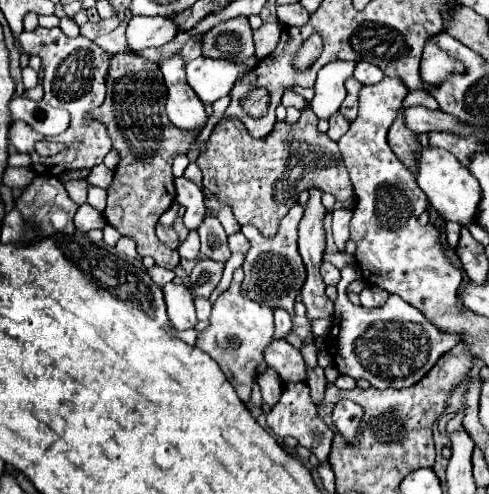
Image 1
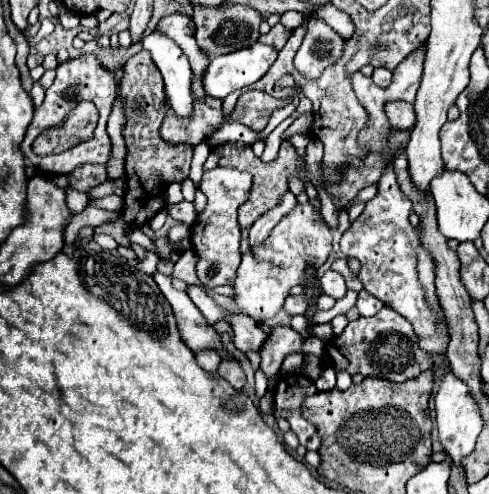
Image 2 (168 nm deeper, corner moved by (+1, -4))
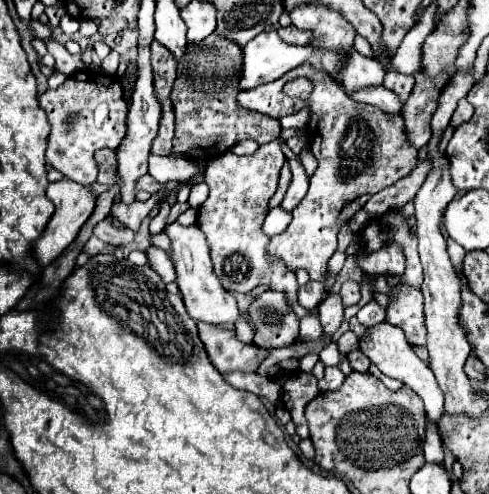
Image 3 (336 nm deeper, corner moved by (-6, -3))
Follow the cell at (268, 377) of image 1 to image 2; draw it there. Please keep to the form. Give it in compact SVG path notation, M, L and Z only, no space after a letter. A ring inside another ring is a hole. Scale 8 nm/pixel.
M274 326L268 334L268 338L264 340L264 346L260 348L260 368L266 372L268 382L270 382L270 390L274 390L276 382L278 382L278 372L282 366L282 360L288 354L300 352L302 350L302 338L298 332L294 332L290 326Z

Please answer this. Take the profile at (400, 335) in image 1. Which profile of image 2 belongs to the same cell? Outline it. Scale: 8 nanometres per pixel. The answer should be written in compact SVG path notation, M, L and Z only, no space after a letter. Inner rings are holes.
M382 308L376 316L370 318L358 318L346 326L342 336L334 338L326 346L326 354L332 360L332 370L324 370L322 376L314 382L316 390L332 390L334 388L334 376L338 370L348 370L350 374L362 374L362 376L376 376L390 382L404 382L410 378L416 378L418 374L426 372L432 366L430 354L418 348L416 336L412 332L412 324L398 316L398 312L392 312L392 308Z

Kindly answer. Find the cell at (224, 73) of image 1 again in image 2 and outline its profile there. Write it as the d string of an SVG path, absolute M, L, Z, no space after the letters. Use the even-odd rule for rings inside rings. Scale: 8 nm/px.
M256 42L232 54L214 56L204 74L204 90L208 96L226 98L234 90L242 90L258 82L276 62L278 50Z

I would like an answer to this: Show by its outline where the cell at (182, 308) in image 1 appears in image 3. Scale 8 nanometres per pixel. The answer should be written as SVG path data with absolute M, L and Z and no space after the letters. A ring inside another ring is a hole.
M197 323L199 337L213 367L221 373L225 371L255 371L257 365L267 357L267 349L257 345L243 345L233 329L221 325Z

